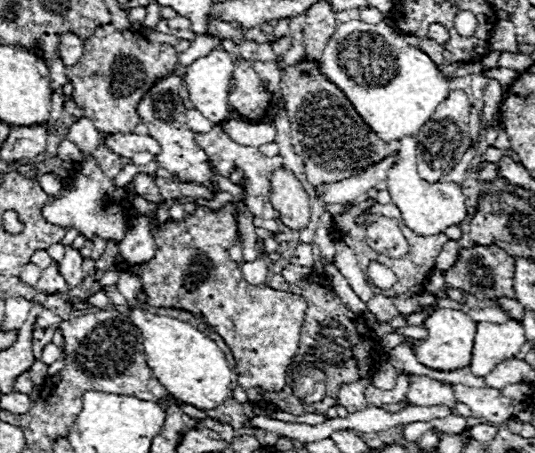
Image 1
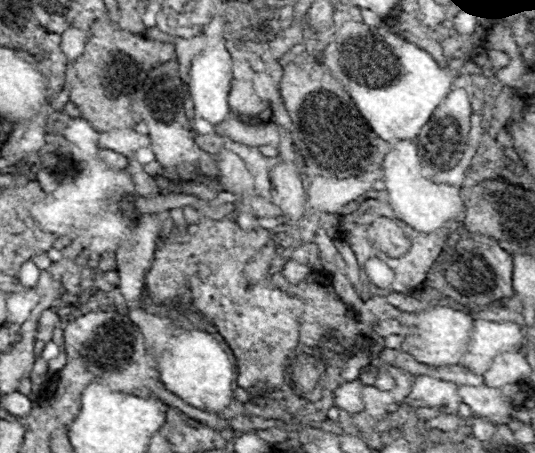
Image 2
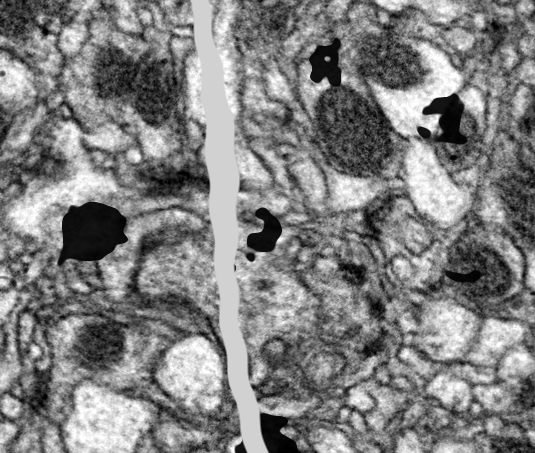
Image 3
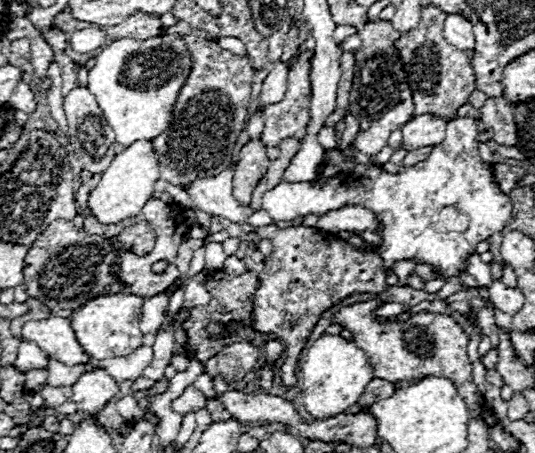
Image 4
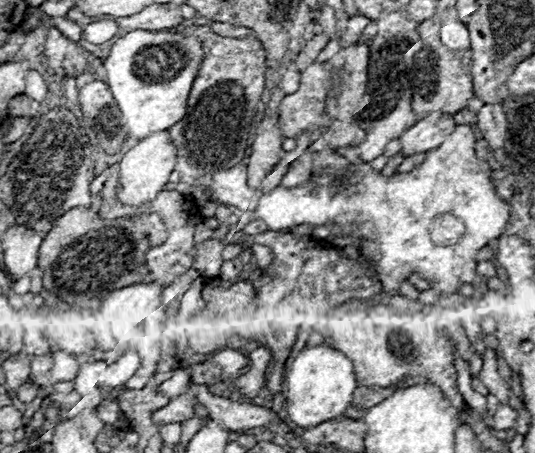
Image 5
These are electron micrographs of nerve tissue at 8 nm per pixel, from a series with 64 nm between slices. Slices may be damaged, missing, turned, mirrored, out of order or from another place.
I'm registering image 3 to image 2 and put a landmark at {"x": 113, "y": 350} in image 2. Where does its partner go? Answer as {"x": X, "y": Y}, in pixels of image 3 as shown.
{"x": 100, "y": 351}

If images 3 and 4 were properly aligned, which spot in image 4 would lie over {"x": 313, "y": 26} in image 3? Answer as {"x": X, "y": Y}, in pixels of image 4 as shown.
{"x": 235, "y": 28}

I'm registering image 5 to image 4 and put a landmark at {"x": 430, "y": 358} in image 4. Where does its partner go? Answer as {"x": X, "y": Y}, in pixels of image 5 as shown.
{"x": 415, "y": 367}

